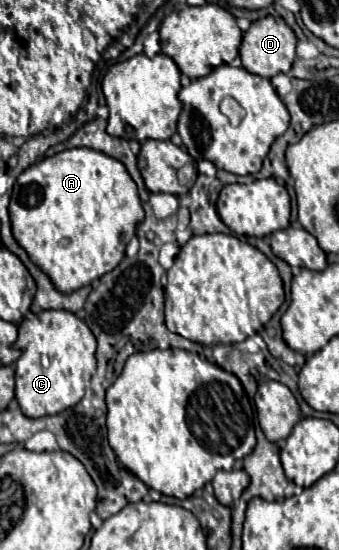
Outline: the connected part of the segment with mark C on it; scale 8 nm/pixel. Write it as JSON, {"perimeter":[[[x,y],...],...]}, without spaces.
{"perimeter":[[[40,311],[40,313],[26,313],[22,323],[18,325],[18,349],[22,355],[16,361],[16,401],[24,415],[28,417],[44,417],[56,415],[68,407],[74,407],[86,391],[86,383],[96,371],[96,337],[88,329],[88,325],[78,319],[70,311]]]}

